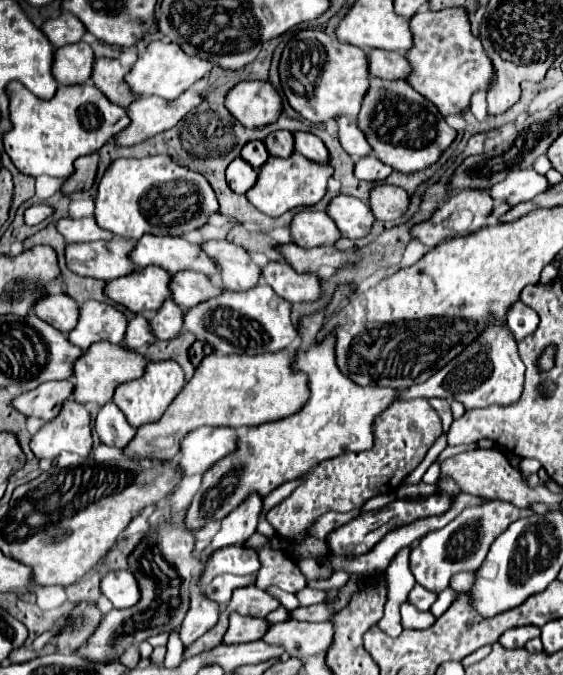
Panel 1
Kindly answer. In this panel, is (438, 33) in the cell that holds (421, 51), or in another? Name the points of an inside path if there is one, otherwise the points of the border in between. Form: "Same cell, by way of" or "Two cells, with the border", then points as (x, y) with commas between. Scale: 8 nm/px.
Same cell, by way of (427, 35)

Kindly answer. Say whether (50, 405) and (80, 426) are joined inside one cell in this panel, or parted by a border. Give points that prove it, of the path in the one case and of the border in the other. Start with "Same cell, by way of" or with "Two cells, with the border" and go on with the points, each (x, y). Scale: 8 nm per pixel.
Two cells, with the border (45, 423), (57, 418), (66, 400), (71, 399)

